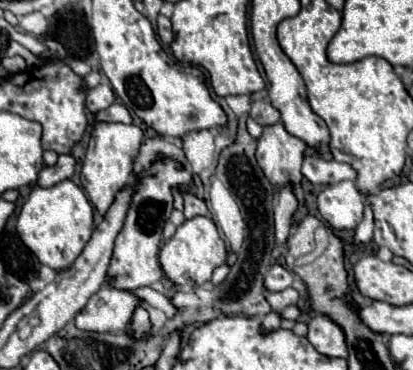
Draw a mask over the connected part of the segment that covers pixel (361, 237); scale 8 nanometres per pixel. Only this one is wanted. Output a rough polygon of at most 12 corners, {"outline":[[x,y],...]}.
{"outline":[[365,206],[365,218],[355,228],[353,244],[367,246],[373,240],[373,214]]}

